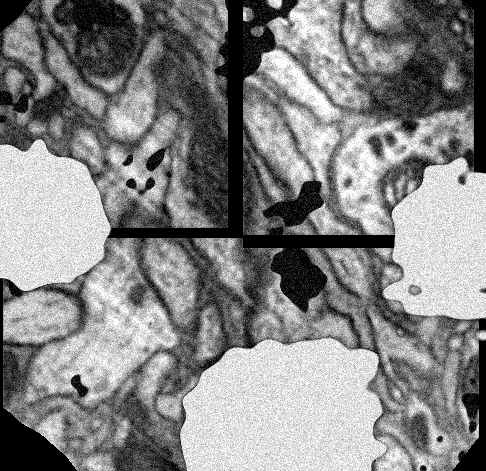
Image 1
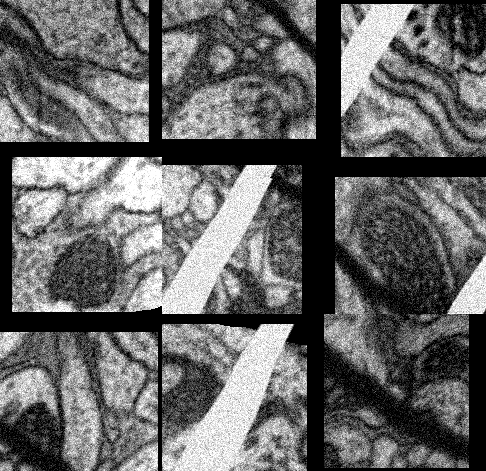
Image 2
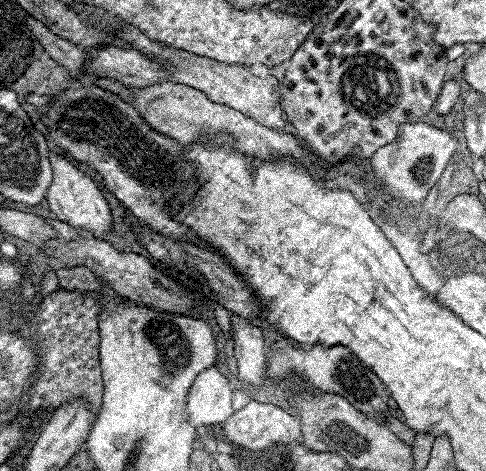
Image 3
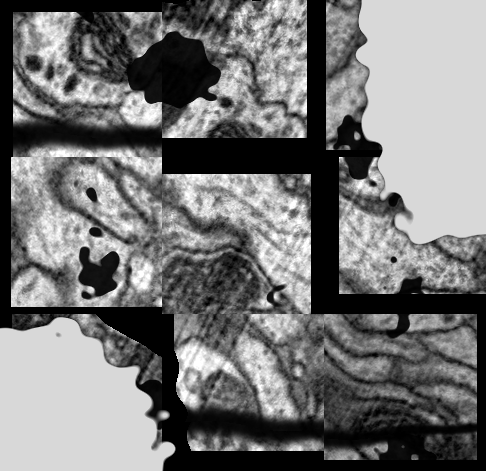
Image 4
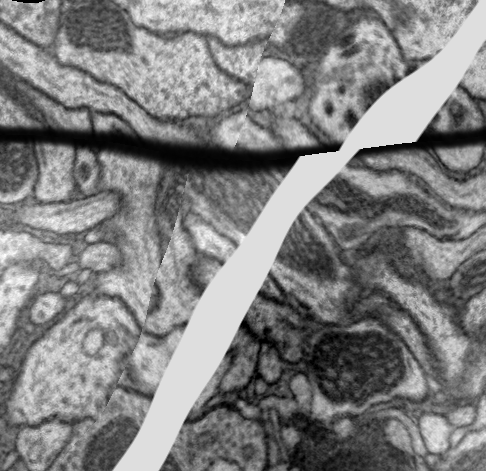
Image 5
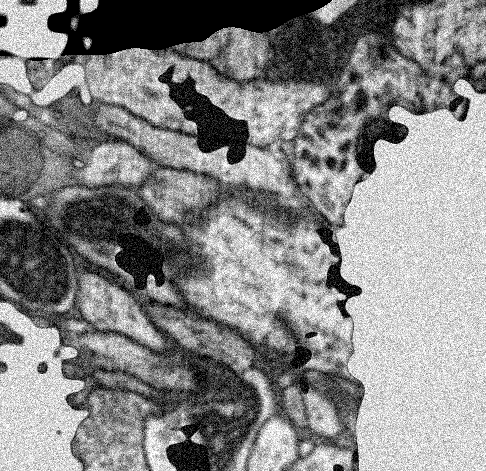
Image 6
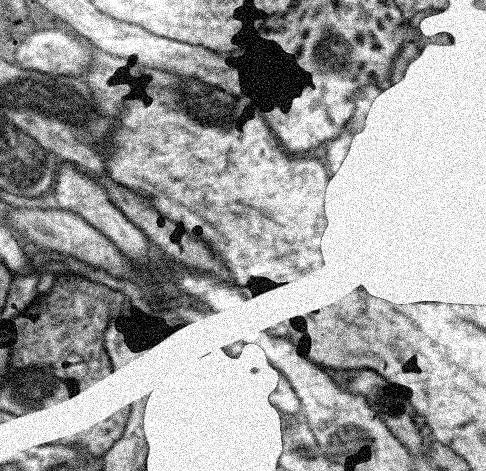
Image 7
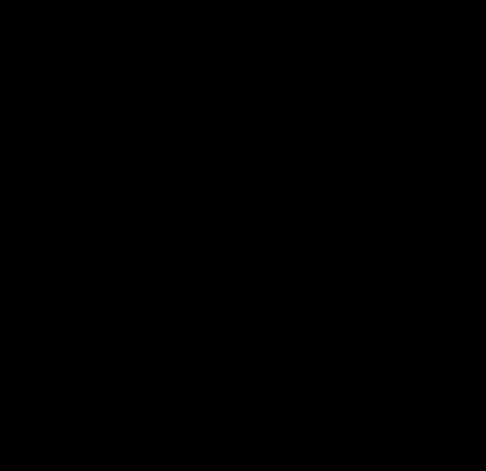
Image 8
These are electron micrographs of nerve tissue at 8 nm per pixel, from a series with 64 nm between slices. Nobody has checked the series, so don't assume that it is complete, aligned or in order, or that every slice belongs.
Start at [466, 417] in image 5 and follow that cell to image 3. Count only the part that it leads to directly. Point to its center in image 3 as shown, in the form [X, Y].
[422, 450]

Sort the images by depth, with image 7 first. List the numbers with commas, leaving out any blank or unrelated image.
7, 6, 3, 1, 4, 2, 5

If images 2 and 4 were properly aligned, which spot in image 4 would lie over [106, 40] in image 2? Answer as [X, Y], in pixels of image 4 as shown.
[426, 263]

